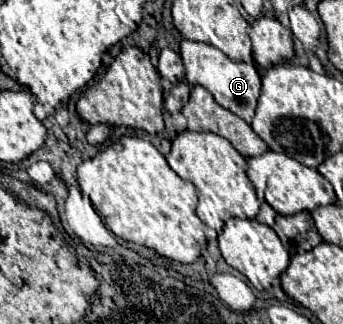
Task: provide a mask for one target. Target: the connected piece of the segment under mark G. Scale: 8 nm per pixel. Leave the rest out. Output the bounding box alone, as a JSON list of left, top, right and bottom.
[181,39,261,123]

